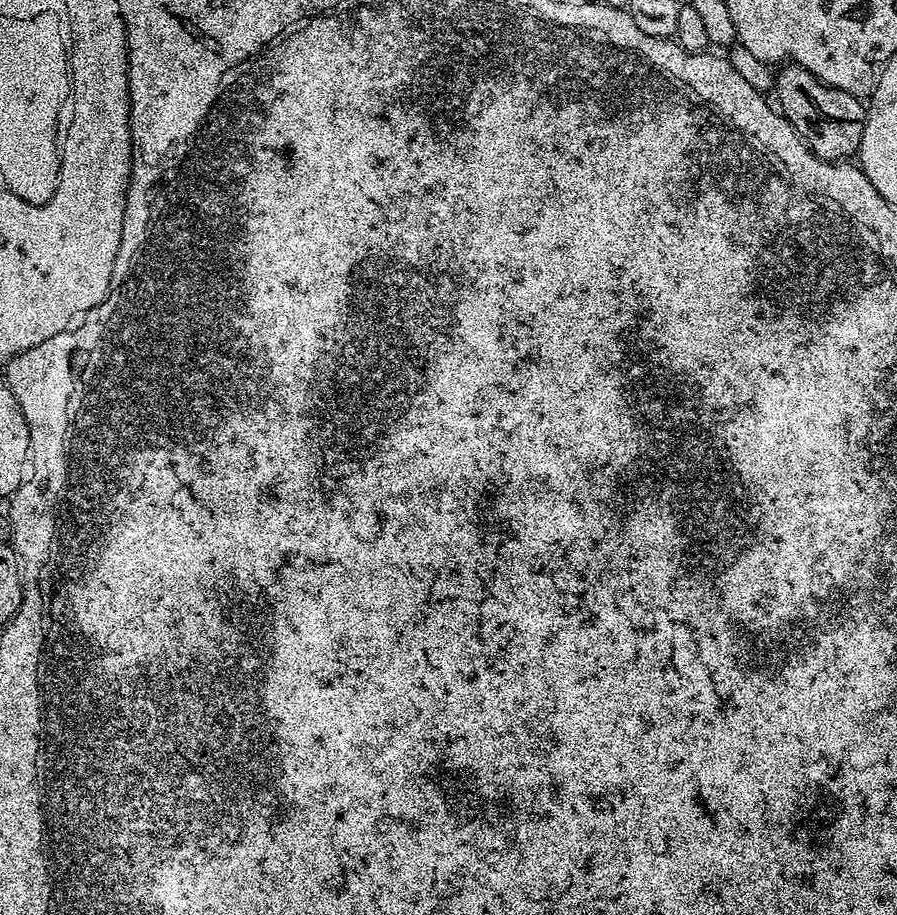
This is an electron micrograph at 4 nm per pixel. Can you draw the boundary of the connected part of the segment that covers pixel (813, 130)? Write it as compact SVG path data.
M791 62L775 73L775 96L780 115L792 123L792 129L819 160L844 162L859 153L866 115L866 104L861 97L822 83L810 70Z

